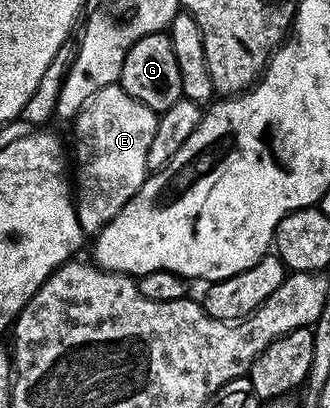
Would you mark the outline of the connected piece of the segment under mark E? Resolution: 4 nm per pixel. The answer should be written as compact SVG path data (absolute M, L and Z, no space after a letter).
M121 83L109 84L104 86L104 90L96 90L96 94L92 94L88 98L88 102L83 108L77 109L74 120L74 156L72 152L72 160L78 163L78 173L72 176L72 184L76 191L73 193L74 208L78 212L78 221L82 227L83 233L97 234L101 228L108 226L108 222L112 222L112 218L116 218L116 214L120 214L120 210L125 204L131 200L136 194L136 190L140 190L140 186L145 182L148 175L148 146L152 146L152 134L156 134L156 126L158 125L159 113L153 112L148 106L144 106L144 102L136 102L136 98L132 98L132 94L124 91Z

